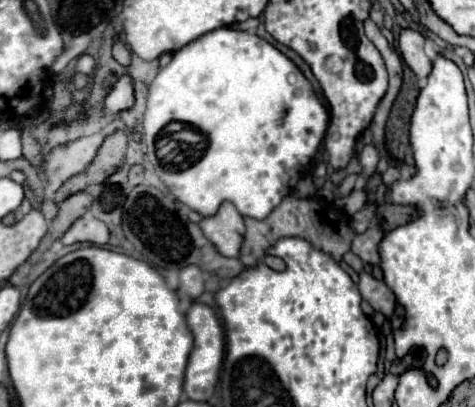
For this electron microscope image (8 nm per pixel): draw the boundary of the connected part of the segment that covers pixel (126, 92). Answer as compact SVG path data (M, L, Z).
M121 77L115 83L113 91L107 95L105 107L107 107L109 113L117 113L117 111L121 111L125 107L131 107L131 105L133 105L133 87L131 87L131 81L129 81L129 77Z

